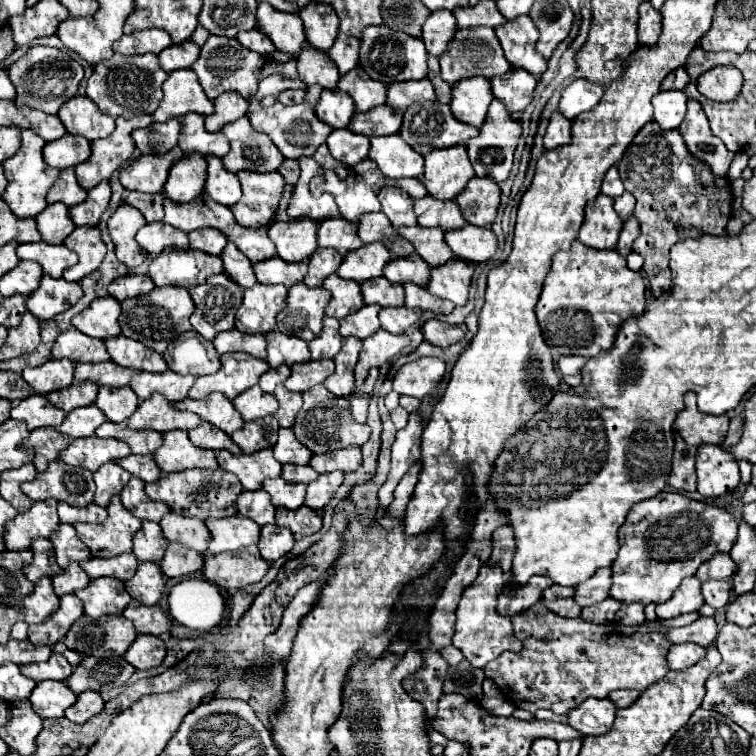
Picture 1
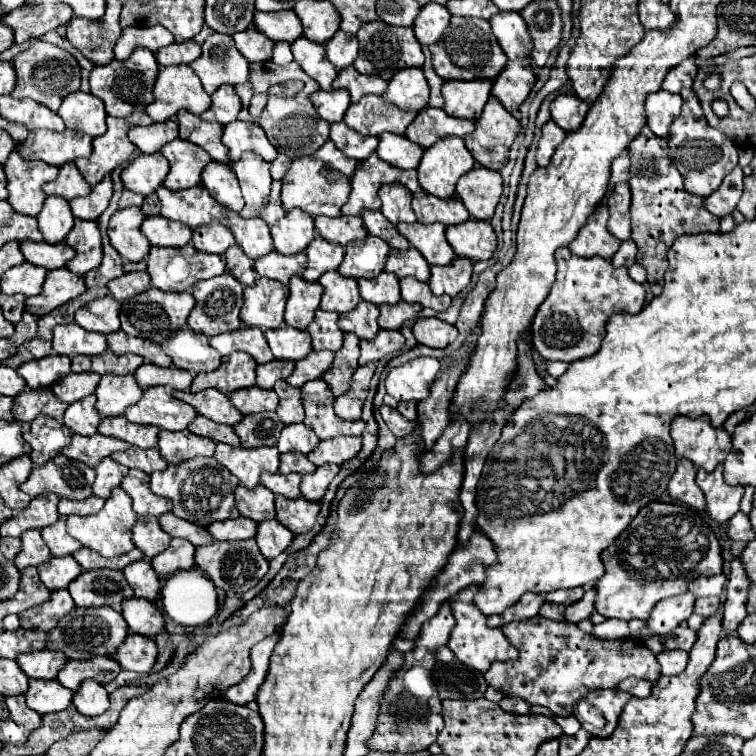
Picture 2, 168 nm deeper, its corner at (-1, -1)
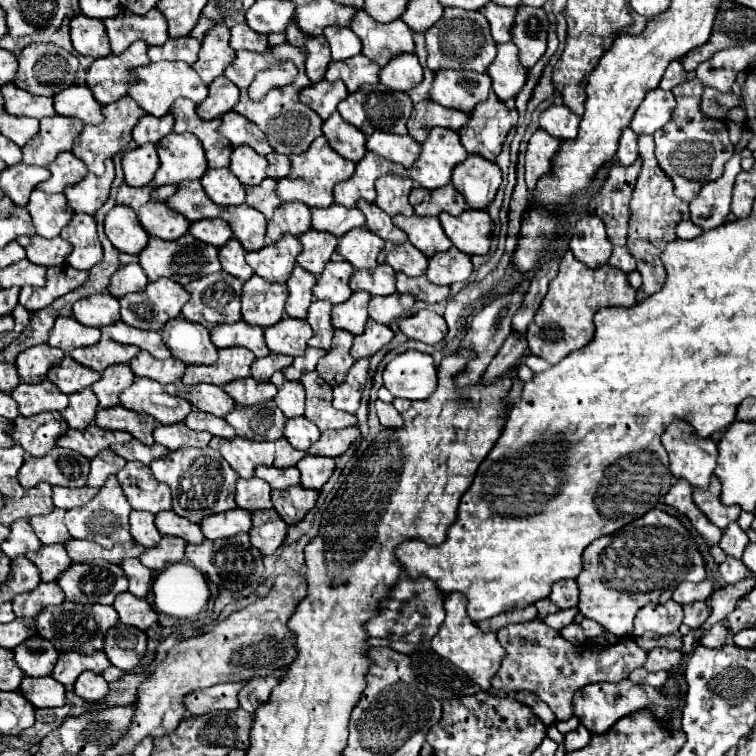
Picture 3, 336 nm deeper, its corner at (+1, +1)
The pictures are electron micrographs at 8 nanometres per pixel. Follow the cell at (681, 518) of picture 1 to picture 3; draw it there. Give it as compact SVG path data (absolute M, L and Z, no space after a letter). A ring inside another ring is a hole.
M650 509L646 515L642 515L640 519L634 519L634 523L628 523L622 533L614 533L614 535L606 535L596 539L594 543L590 543L584 551L584 569L578 575L578 587L580 587L580 603L578 609L584 617L594 619L596 623L604 625L606 631L610 631L612 635L630 635L632 633L632 621L634 615L640 607L644 607L646 603L654 601L654 603L664 603L670 599L670 595L674 593L674 587L682 581L702 581L706 579L706 563L698 551L696 545L696 537L682 525L682 521L674 515L668 515L666 511L660 509ZM616 541L626 541L624 547L620 551L616 551ZM608 581L616 581L622 587L620 589L610 589L606 583Z

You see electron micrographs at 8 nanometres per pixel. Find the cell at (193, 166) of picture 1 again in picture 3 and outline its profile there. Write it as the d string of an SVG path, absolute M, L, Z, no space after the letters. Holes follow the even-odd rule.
M168 133L156 143L160 169L156 171L156 185L176 185L180 181L202 179L206 167L206 155L202 143L194 135Z

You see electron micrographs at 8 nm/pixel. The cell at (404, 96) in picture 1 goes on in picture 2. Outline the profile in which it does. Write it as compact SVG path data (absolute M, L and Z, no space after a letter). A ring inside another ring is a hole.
M400 69L396 77L390 79L388 89L384 93L386 101L400 105L400 109L420 111L426 107L430 97L430 87L422 69Z

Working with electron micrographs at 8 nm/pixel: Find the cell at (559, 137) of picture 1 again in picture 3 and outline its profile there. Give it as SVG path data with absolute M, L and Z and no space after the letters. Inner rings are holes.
M538 129L538 131L532 135L532 139L530 139L530 143L528 143L528 149L526 149L526 185L528 185L528 197L530 197L530 199L532 199L532 195L534 195L536 181L538 181L544 173L550 173L550 161L552 161L552 157L556 155L558 147L560 147L560 139L554 139L550 133L546 133L546 131L542 131L542 129Z

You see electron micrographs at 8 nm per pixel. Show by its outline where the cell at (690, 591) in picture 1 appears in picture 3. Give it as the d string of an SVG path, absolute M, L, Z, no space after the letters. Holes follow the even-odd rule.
M674 601L666 603L648 603L642 607L634 619L634 635L640 637L644 633L670 635L678 631L682 623L682 605Z

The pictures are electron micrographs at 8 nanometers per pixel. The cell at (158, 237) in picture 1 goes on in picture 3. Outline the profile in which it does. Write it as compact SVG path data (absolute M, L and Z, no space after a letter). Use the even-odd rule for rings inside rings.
M148 201L138 211L138 219L148 235L164 241L180 239L182 235L188 233L190 227L190 221L186 221L180 213L170 209L166 203L158 203L158 201Z

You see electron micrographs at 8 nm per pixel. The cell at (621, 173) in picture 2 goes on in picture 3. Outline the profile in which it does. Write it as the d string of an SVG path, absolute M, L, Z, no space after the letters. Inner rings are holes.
M626 127L626 129L624 129L624 133L622 133L622 137L620 137L618 153L616 153L618 163L622 163L622 165L630 165L632 161L636 161L636 159L638 159L636 137L638 137L638 135L634 135L634 131L632 131L630 127Z

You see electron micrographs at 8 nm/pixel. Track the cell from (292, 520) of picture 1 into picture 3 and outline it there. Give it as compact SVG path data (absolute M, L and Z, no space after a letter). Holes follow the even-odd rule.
M300 485L284 491L276 491L276 489L272 491L274 509L278 511L278 515L282 515L282 519L288 525L300 523L306 517L306 513L316 505L316 499L318 499L318 491L310 491Z

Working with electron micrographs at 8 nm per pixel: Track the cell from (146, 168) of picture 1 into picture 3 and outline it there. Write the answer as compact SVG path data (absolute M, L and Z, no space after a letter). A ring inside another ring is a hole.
M142 145L132 151L126 151L122 165L124 165L126 183L130 187L144 187L154 179L160 167L160 159L154 145Z

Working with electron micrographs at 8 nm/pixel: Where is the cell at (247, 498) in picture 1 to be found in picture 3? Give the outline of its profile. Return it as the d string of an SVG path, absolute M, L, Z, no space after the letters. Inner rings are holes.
M258 477L238 479L236 481L236 505L250 513L272 509L270 485L266 485L264 479L258 479Z

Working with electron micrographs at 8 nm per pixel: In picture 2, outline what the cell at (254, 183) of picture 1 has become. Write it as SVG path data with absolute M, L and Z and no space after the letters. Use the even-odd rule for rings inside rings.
M242 153L242 157L230 165L240 181L240 189L244 195L244 209L240 211L242 217L258 217L260 207L266 205L270 195L270 163L266 163L256 153Z

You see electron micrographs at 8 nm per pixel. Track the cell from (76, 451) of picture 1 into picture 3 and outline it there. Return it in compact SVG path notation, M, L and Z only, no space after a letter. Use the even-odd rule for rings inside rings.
M88 425L86 429L68 429L64 437L58 439L58 447L72 449L88 459L94 459L104 449L110 449L114 443L126 443L132 435L126 431L106 431L96 425Z

